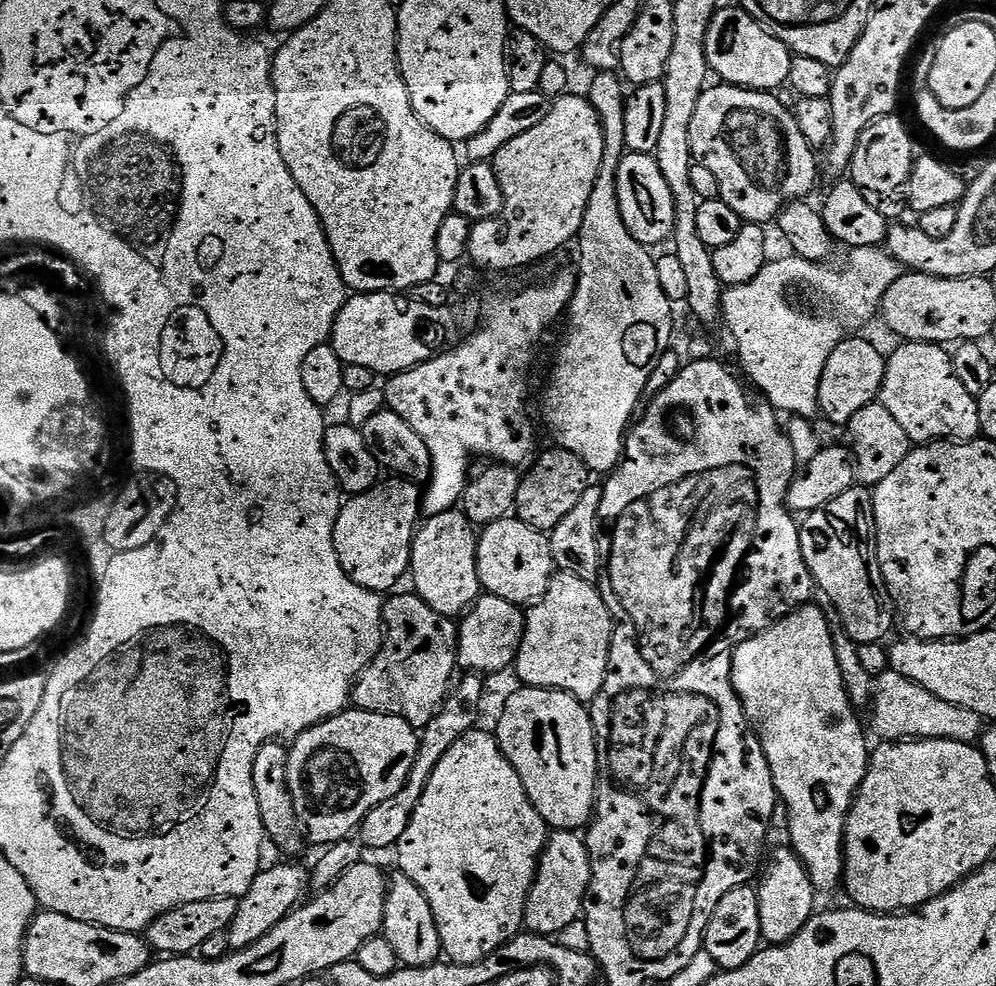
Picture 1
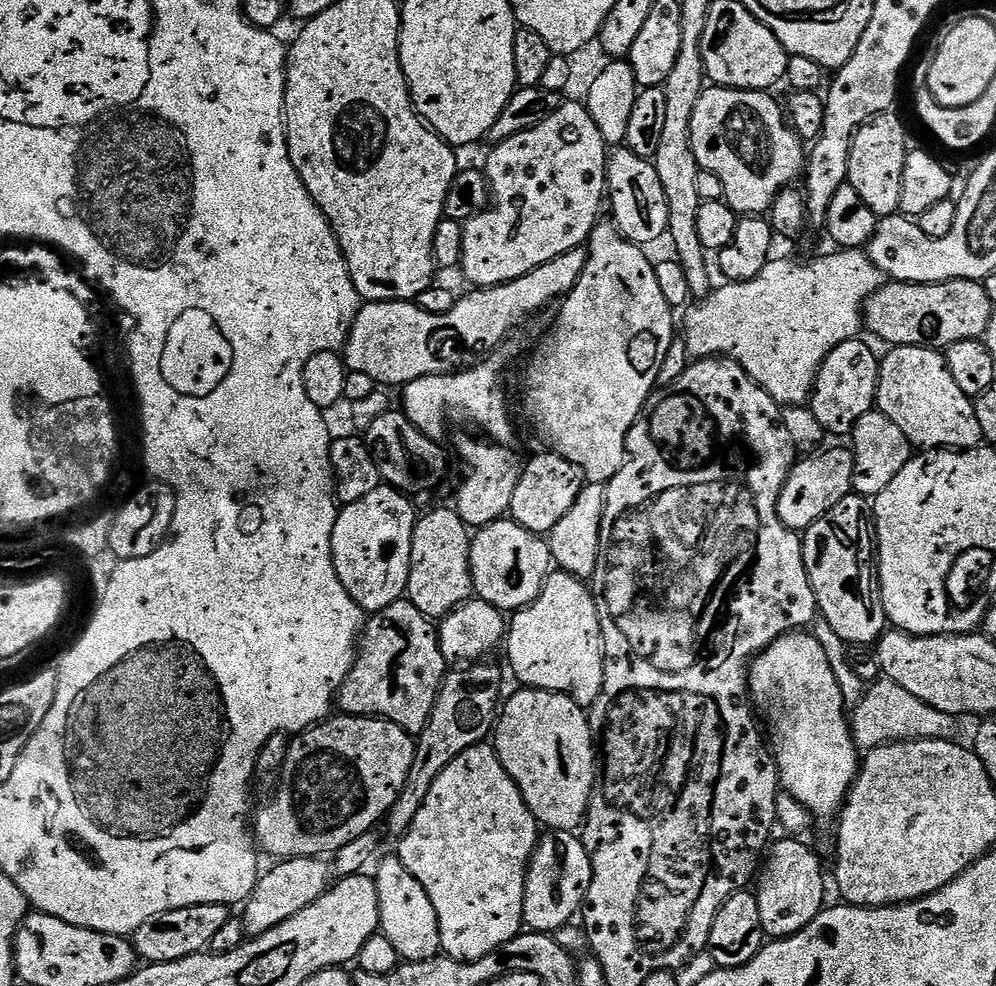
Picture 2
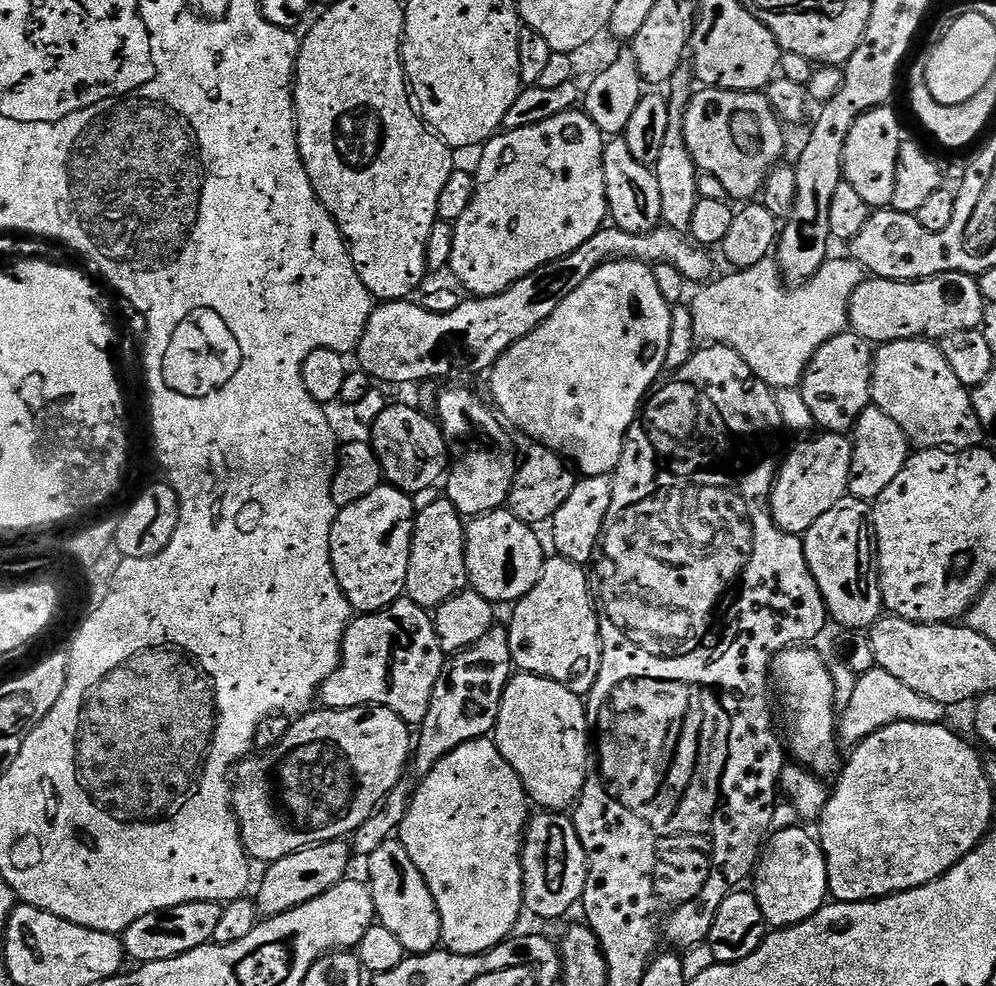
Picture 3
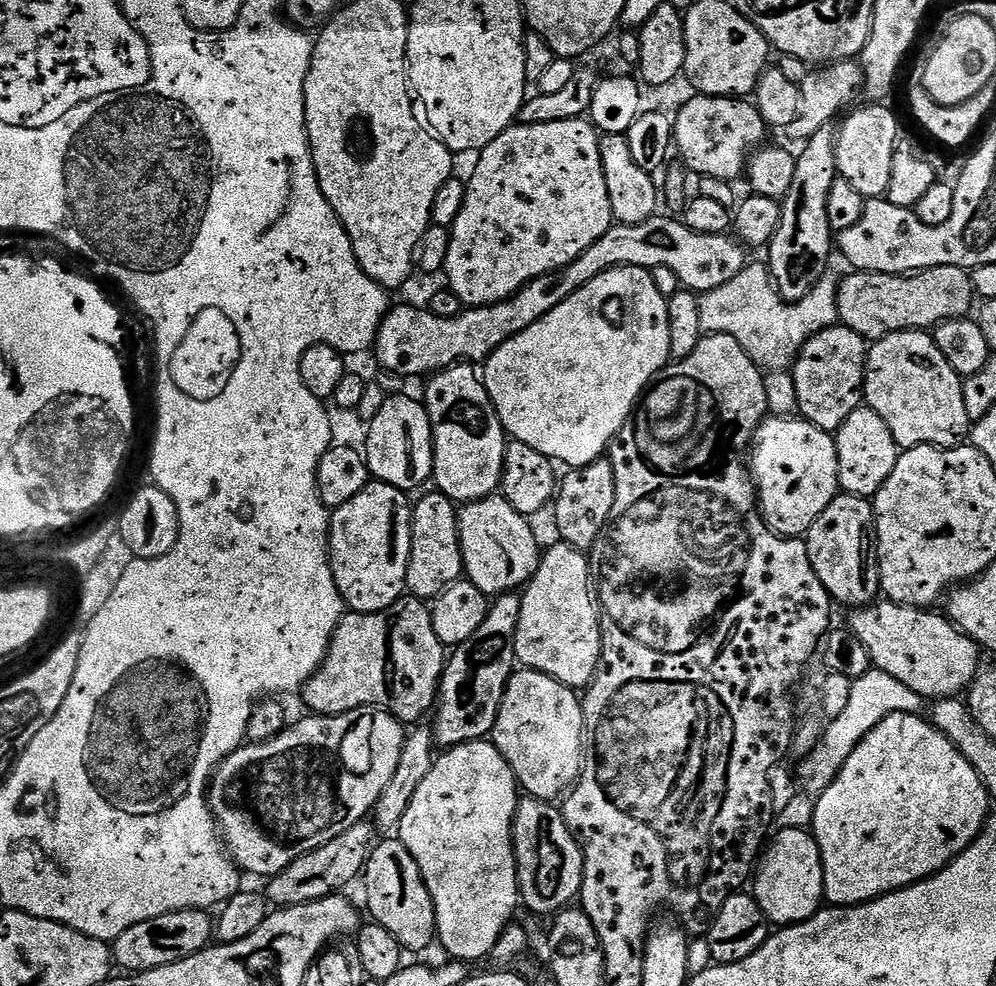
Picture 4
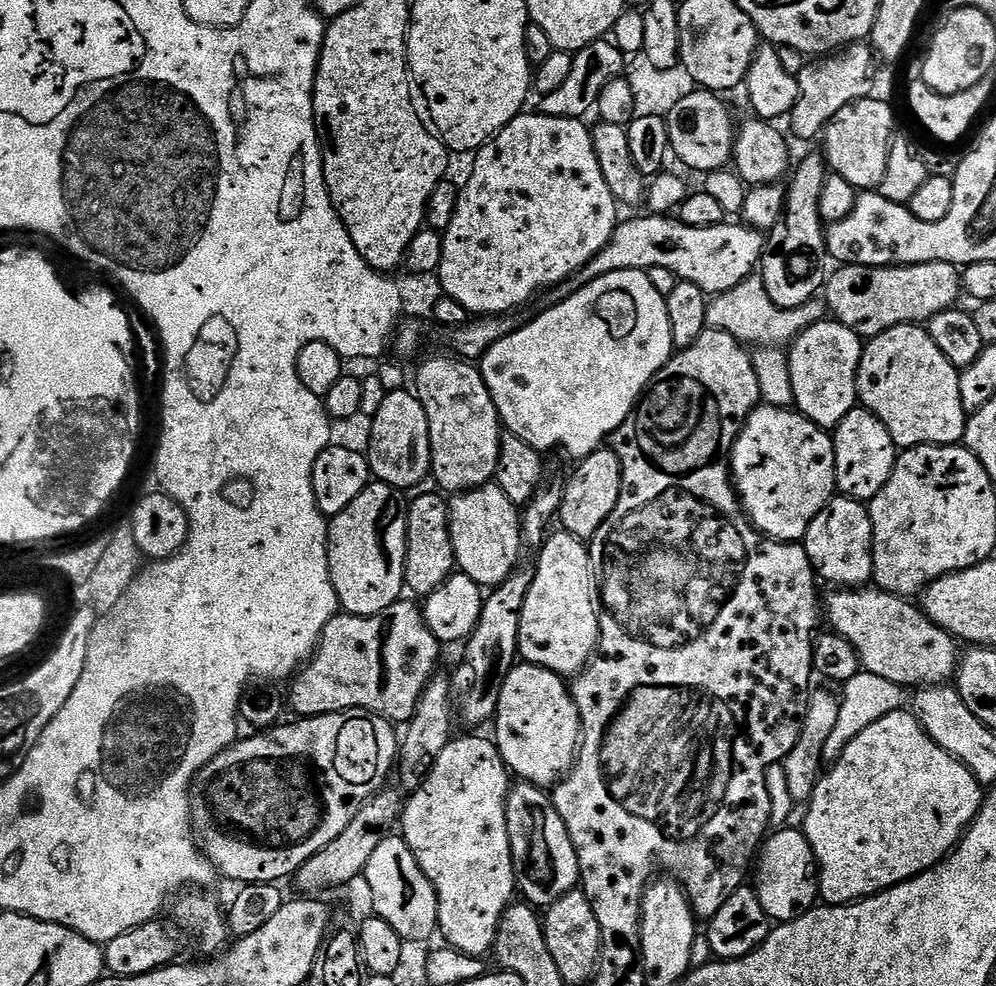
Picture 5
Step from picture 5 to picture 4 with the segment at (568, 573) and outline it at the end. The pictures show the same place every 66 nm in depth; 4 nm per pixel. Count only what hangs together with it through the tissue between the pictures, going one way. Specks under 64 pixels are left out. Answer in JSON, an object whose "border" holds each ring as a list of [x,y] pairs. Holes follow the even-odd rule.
{"border":[[[556,542],[549,552],[547,549],[541,555],[538,570],[520,598],[522,610],[514,638],[516,659],[525,669],[554,678],[573,690],[587,689],[600,664],[600,612],[594,592],[592,596],[592,576],[588,573],[588,560],[584,556],[587,555],[581,549],[571,548],[563,542]]]}

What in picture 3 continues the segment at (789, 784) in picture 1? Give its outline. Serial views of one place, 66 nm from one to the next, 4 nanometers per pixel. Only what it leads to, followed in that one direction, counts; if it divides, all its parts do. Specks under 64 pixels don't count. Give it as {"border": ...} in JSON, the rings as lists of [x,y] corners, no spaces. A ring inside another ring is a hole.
{"border":[[[793,646],[776,655],[770,669],[770,680],[784,707],[784,724],[788,727],[786,748],[791,759],[816,774],[818,771],[835,773],[838,704],[836,708],[836,684],[832,681],[827,662],[812,646]]]}

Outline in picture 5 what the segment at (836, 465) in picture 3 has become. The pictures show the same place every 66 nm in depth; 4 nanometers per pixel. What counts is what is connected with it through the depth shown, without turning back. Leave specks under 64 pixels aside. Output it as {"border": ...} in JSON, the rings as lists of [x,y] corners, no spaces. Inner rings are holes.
{"border":[[[758,406],[750,413],[740,437],[732,448],[730,461],[736,495],[744,513],[757,532],[785,542],[803,541],[810,522],[828,505],[836,492],[836,467],[832,436],[825,429],[810,422],[798,410]]]}

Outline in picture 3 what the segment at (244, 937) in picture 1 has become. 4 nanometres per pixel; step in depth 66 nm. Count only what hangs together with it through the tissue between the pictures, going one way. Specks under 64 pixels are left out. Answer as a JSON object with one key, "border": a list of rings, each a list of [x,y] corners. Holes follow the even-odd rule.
{"border":[[[332,840],[329,844],[316,844],[312,848],[304,848],[301,852],[295,852],[274,864],[267,865],[265,872],[268,873],[261,878],[260,889],[254,893],[259,915],[264,918],[280,916],[284,912],[294,910],[314,898],[326,894],[326,890],[330,890],[334,885],[345,879],[349,875],[348,863],[351,862],[352,856],[354,857],[353,849],[349,845],[348,849],[346,845],[347,843],[344,840]]]}

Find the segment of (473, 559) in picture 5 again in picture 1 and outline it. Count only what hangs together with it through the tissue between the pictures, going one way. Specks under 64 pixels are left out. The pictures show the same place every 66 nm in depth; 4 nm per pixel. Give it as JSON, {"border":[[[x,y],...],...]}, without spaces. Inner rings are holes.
{"border":[[[519,518],[499,520],[479,533],[478,574],[480,587],[489,596],[506,598],[506,602],[531,605],[546,594],[554,575],[548,536],[526,526]]]}

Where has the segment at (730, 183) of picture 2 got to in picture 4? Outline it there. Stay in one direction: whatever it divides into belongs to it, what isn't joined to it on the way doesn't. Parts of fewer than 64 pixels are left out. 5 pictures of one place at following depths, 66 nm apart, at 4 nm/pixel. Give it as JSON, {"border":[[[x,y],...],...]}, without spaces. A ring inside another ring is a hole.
{"border":[[[693,95],[693,100],[688,100],[680,108],[680,113],[674,116],[674,148],[684,161],[683,167],[689,173],[696,172],[697,177],[709,176],[719,180],[736,182],[736,179],[745,175],[750,153],[765,143],[764,132],[766,123],[755,103],[748,98],[734,96],[706,96]]]}

